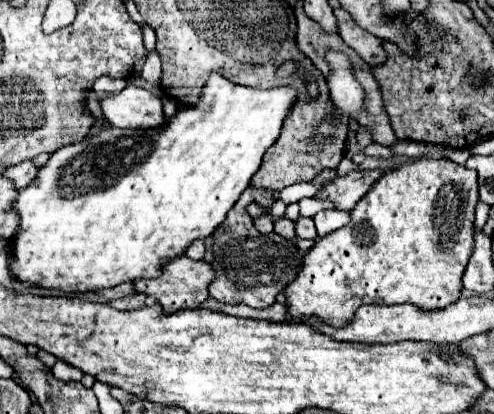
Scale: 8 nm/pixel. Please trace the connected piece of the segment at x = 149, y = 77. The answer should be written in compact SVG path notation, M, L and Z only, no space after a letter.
M154 49L154 51L150 51L148 55L146 55L146 61L144 61L144 67L142 67L142 77L146 79L146 81L150 81L152 85L160 85L160 55L158 55L158 51Z

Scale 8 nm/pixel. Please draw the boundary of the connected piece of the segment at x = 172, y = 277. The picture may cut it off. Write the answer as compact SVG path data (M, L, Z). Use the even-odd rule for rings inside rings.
M178 255L172 261L164 263L160 269L160 275L154 279L136 279L134 289L152 295L162 307L164 313L174 313L180 309L196 309L204 299L208 299L208 285L212 283L212 265L206 261L194 261L186 255Z

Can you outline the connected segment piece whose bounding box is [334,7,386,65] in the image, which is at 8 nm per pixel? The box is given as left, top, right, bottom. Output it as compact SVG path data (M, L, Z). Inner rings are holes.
M342 7L334 9L334 17L338 19L338 29L340 29L338 33L344 39L344 43L352 47L368 65L376 65L376 61L384 61L386 53L378 37L358 27L356 21Z

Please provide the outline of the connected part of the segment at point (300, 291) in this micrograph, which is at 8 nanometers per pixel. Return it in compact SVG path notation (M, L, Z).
M414 159L402 163L398 169L386 171L372 187L370 191L356 203L356 207L350 211L350 223L322 239L316 241L316 245L304 255L304 269L300 269L300 277L288 285L284 291L288 297L288 313L298 317L298 315L312 315L318 317L330 325L344 325L344 321L352 319L352 313L362 305L362 303L374 303L374 305L396 305L396 303L414 303L424 309L436 309L450 305L460 297L462 291L462 275L468 265L468 259L474 251L474 209L478 203L478 185L476 185L476 171L466 169L464 165L458 165L450 159Z

